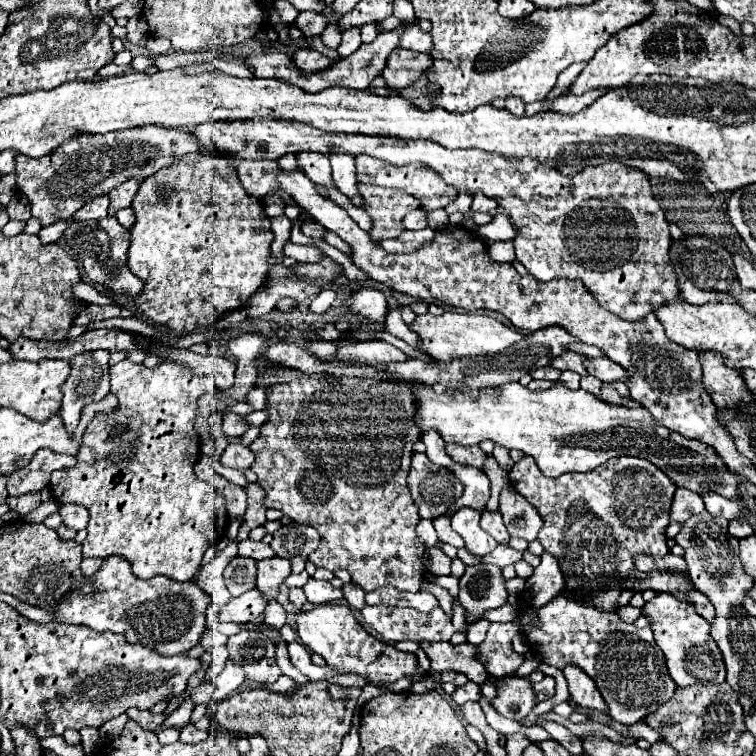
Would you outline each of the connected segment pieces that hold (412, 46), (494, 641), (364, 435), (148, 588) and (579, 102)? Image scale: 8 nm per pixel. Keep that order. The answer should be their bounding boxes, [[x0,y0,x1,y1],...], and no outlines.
[[400,26,432,52],[478,622,524,678],[250,326,576,592],[48,556,210,656],[542,89,608,114]]

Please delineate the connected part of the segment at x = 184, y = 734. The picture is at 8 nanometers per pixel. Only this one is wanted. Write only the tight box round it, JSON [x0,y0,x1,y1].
[180,722,208,744]

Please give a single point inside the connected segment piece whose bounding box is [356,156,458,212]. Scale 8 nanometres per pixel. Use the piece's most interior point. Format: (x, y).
(418, 180)

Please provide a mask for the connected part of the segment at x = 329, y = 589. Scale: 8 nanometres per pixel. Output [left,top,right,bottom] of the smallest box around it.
[304,578,344,604]

